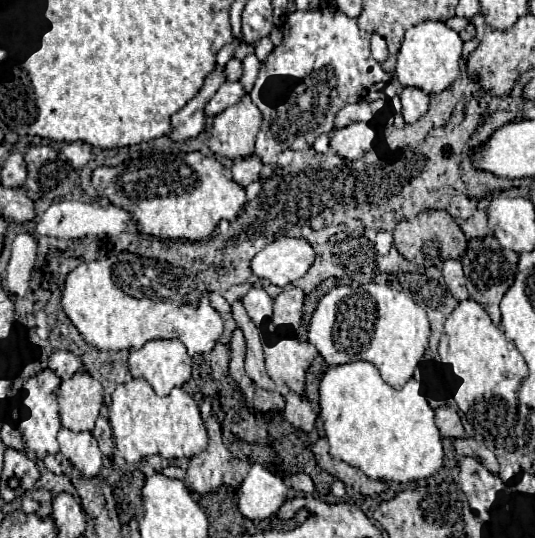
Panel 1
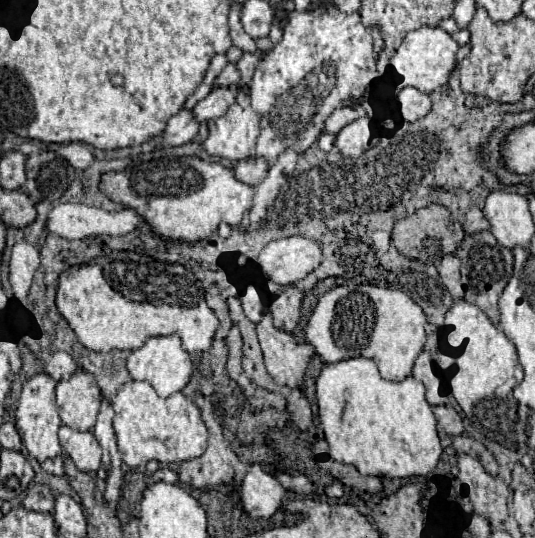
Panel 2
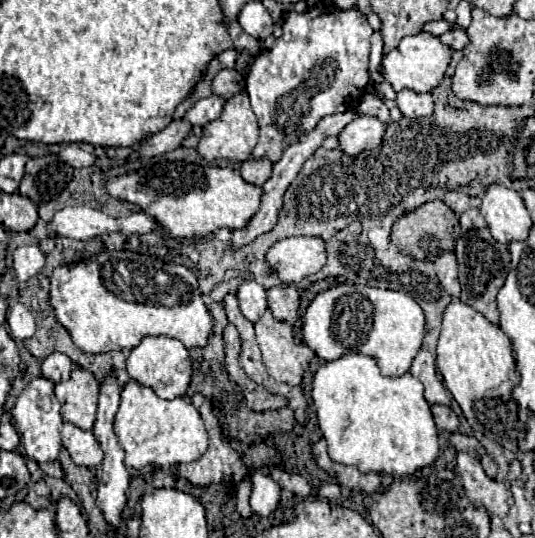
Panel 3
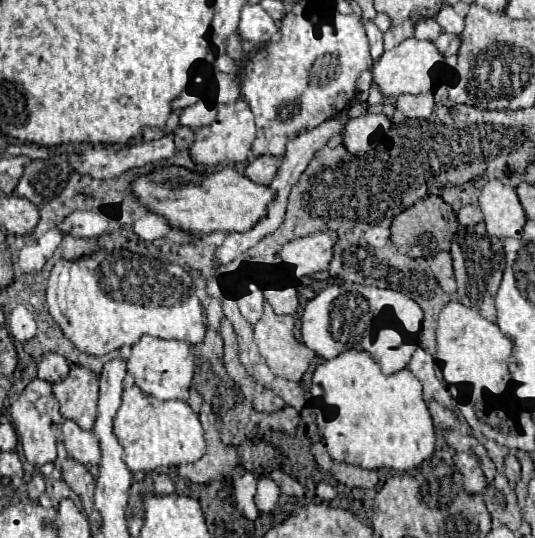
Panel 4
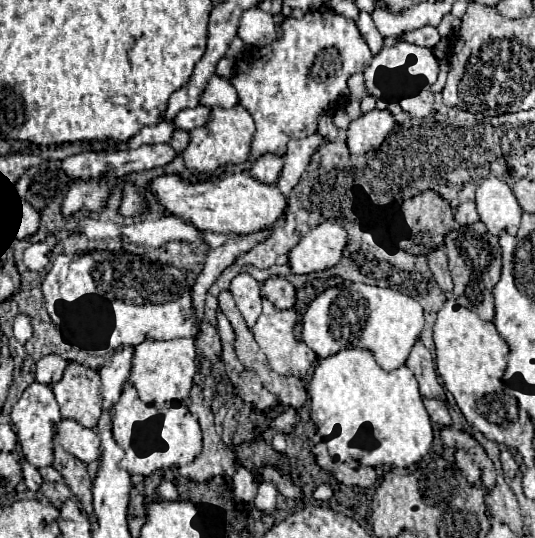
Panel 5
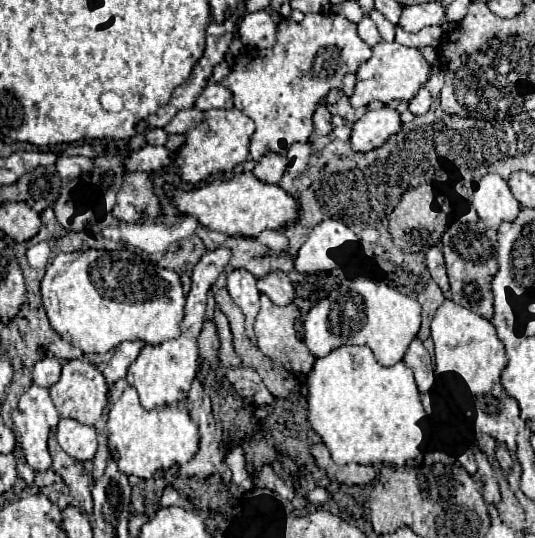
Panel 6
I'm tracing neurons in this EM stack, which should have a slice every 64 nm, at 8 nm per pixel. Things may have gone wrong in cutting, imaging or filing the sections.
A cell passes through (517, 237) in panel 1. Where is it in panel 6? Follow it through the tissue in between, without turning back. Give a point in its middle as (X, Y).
(493, 201)

